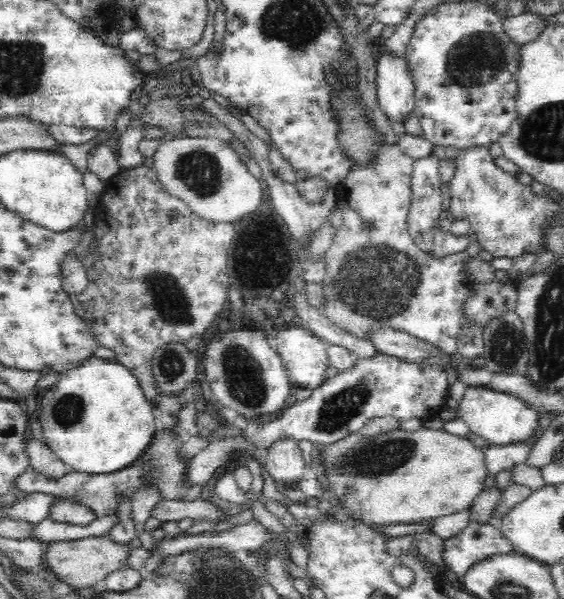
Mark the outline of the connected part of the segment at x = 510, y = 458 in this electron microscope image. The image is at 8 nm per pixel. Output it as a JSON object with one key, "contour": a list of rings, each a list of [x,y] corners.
{"contour":[[[508,444],[508,446],[492,446],[483,449],[483,461],[486,478],[496,478],[500,472],[512,469],[516,464],[522,464],[526,458],[527,452],[532,448],[527,448],[523,444]]]}

